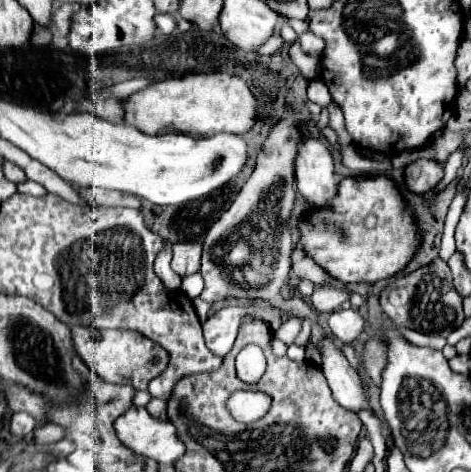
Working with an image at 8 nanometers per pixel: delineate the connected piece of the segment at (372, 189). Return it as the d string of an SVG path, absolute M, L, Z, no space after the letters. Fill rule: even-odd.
M375 175L375 177L345 177L341 179L337 187L337 195L333 203L321 209L311 209L303 215L303 219L297 223L299 241L295 247L301 247L301 251L311 257L329 277L349 285L349 283L373 283L379 279L389 279L397 271L401 271L407 261L413 257L419 233L415 227L413 217L405 211L405 201L401 193L397 191L395 183L387 175Z

